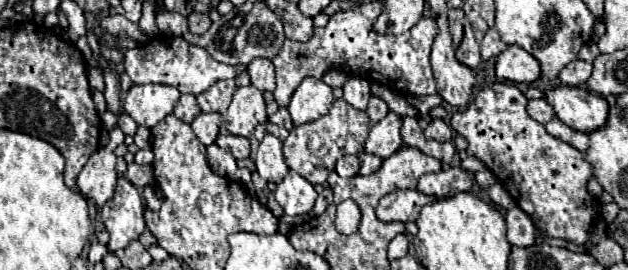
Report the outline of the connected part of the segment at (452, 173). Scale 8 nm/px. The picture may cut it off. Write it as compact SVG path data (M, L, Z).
M451 166L447 170L441 170L439 174L425 174L423 178L419 178L417 190L433 196L453 196L457 192L471 192L473 178L459 166Z

